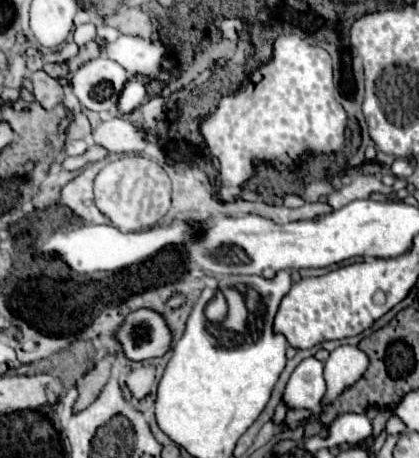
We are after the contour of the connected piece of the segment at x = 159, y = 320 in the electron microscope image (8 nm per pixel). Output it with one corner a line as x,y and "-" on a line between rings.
140,307
136,311
130,311
126,315
126,321
134,327
134,331
138,333
138,339
140,337
144,339
146,359
162,357
170,349
174,335
162,313
148,307

